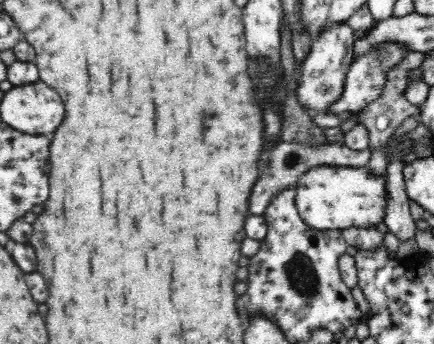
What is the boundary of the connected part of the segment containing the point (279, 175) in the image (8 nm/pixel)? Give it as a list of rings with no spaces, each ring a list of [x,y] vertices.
[[[282,141],[279,145],[275,146],[274,150],[268,154],[267,169],[259,176],[256,184],[252,187],[250,192],[250,202],[248,202],[248,208],[250,208],[250,215],[262,215],[266,206],[270,204],[272,196],[278,192],[278,190],[284,190],[284,188],[296,188],[296,180],[298,176],[303,172],[306,172],[308,168],[312,166],[320,165],[340,165],[345,167],[366,167],[372,156],[372,151],[365,150],[350,150],[346,146],[340,146],[338,144],[326,143],[320,148],[309,148],[302,144],[294,144]]]

